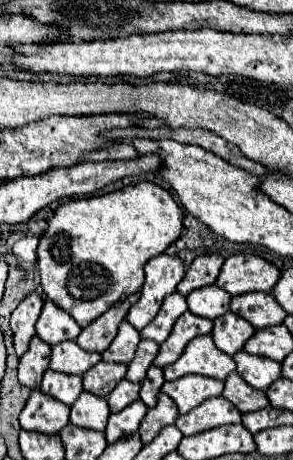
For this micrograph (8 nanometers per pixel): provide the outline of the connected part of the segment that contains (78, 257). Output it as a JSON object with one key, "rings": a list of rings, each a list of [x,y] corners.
{"rings":[[[138,182],[106,196],[68,200],[56,208],[40,240],[40,284],[52,302],[86,328],[110,306],[142,290],[144,264],[180,238],[182,218],[184,212],[172,194],[154,182]]]}

